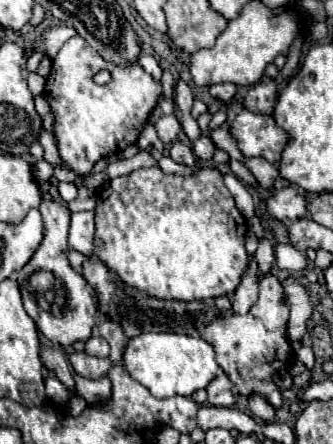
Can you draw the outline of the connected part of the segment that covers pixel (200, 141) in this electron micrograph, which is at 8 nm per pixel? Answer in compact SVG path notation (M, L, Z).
M201 134L195 142L193 142L193 152L201 158L201 160L211 160L215 154L215 144L211 142L211 138L207 134Z

